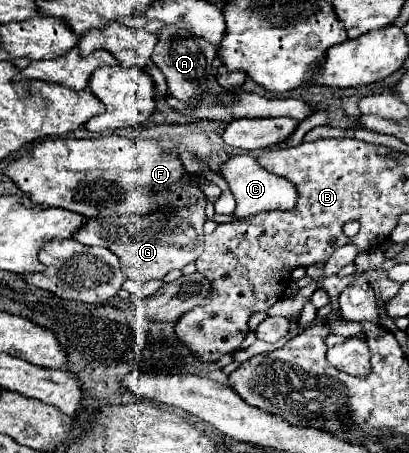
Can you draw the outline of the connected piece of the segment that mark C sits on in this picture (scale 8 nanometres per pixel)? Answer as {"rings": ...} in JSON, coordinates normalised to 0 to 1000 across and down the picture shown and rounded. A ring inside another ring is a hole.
{"rings":[[[575,342],[565,347],[545,369],[540,369],[540,382],[545,391],[555,395],[560,404],[560,417],[565,426],[575,430],[575,444],[579,444],[579,457],[575,457],[575,475],[579,479],[614,479],[623,470],[638,470],[638,466],[667,466],[667,461],[682,461],[682,466],[711,466],[721,461],[726,453],[726,439],[731,439],[731,426],[721,417],[721,408],[687,391],[687,386],[672,386],[653,373],[643,373],[633,364],[633,355],[614,342]]]}

